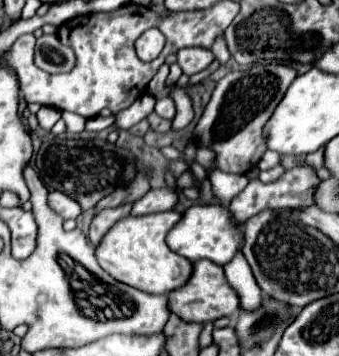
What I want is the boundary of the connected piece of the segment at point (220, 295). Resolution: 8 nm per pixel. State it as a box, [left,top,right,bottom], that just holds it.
[166,259,238,323]

